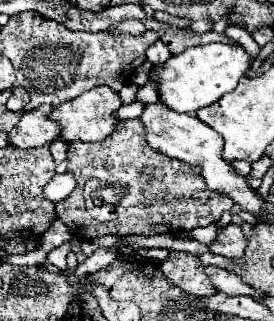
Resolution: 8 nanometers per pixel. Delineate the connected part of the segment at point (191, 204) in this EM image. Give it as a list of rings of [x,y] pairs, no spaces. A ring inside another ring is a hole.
[[[139,120],[119,122],[117,130],[113,130],[113,134],[109,134],[109,138],[105,138],[101,144],[99,142],[97,144],[71,142],[67,170],[75,176],[77,186],[65,200],[57,202],[55,212],[57,212],[57,218],[69,228],[69,232],[83,240],[93,240],[105,234],[151,236],[151,234],[169,234],[177,230],[189,232],[197,226],[209,226],[211,222],[219,220],[225,210],[233,206],[233,202],[229,202],[225,194],[217,194],[215,190],[209,190],[205,186],[205,180],[201,178],[197,166],[189,166],[187,162],[169,158],[161,152],[157,154],[157,151],[149,147],[149,144],[145,142],[143,124]],[[145,158],[155,158],[155,166],[145,166],[143,162]],[[177,174],[181,176],[181,192],[173,192],[175,188],[169,186],[169,180],[177,178]],[[89,178],[101,178],[109,186],[113,186],[117,194],[117,220],[115,222],[97,224],[89,218],[87,210],[83,210],[83,186]]]

